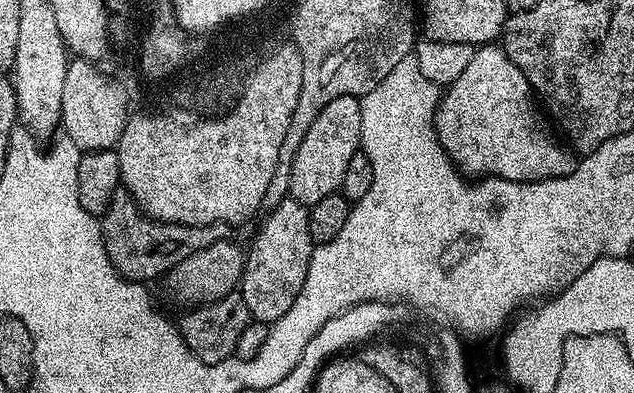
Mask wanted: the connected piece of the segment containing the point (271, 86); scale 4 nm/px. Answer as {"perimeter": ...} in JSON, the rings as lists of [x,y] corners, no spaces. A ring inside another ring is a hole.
{"perimeter":[[[279,51],[251,83],[243,107],[219,127],[219,131],[192,129],[183,131],[167,119],[155,119],[150,113],[132,114],[124,125],[117,144],[119,152],[119,178],[122,190],[132,195],[139,210],[157,223],[176,223],[186,227],[211,227],[215,223],[243,223],[260,214],[265,189],[277,169],[281,153],[281,141],[289,133],[289,121],[293,121],[293,109],[297,109],[297,97],[301,97],[303,62],[299,51]]]}

